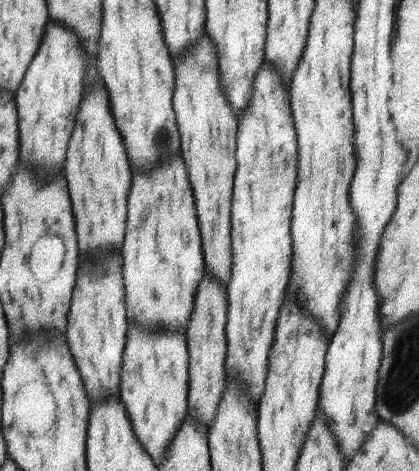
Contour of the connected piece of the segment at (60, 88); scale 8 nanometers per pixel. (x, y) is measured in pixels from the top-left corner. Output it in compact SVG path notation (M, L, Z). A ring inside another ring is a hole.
M48 21L46 33L35 61L16 94L16 104L20 117L20 159L32 163L34 169L52 173L64 169L68 147L72 140L80 103L84 98L86 75L88 75L90 53L82 47L80 37L56 23Z

